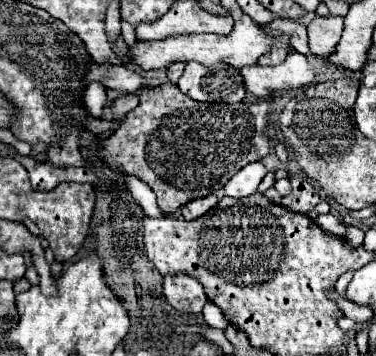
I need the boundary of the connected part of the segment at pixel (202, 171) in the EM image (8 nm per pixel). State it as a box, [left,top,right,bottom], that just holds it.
[102,83,270,215]

